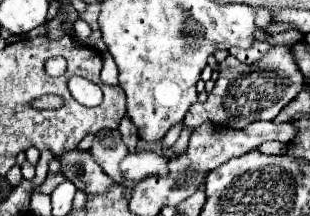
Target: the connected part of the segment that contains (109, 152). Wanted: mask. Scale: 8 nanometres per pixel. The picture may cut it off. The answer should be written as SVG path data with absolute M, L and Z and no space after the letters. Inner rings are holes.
M100 130L94 134L94 142L90 146L92 158L98 162L98 166L116 182L122 182L120 162L128 154L128 148L122 142L122 136L118 130Z

